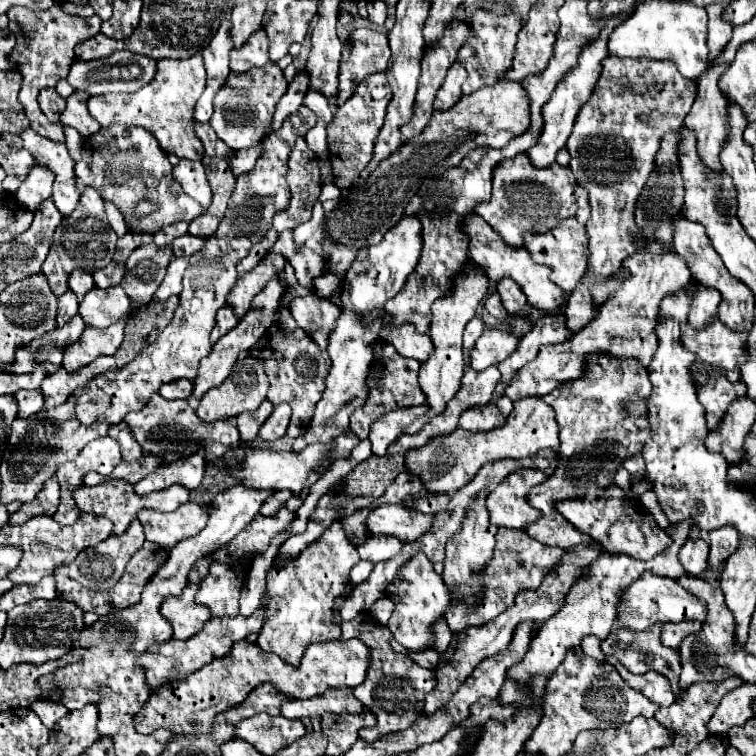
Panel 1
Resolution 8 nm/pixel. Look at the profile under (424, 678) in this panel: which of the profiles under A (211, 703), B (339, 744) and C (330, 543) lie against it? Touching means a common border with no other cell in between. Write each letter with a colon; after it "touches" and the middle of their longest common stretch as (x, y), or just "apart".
A: touches (369, 656)
B: touches (372, 714)
C: touches (341, 631)

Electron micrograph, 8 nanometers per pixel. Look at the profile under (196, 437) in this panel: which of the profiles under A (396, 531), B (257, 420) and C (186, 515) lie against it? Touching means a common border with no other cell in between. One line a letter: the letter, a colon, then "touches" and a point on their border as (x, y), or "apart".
A: apart
B: touches (238, 432)
C: apart

